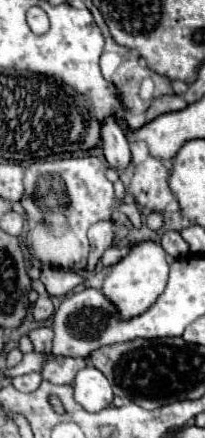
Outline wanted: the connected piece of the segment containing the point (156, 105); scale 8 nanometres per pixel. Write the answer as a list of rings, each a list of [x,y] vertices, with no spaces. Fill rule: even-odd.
[[[181,95],[155,97],[151,101],[151,107],[147,109],[147,121],[155,119],[157,115],[163,115],[163,113],[169,113],[169,111],[179,111],[179,109],[185,109],[185,107],[187,107],[187,101]]]

